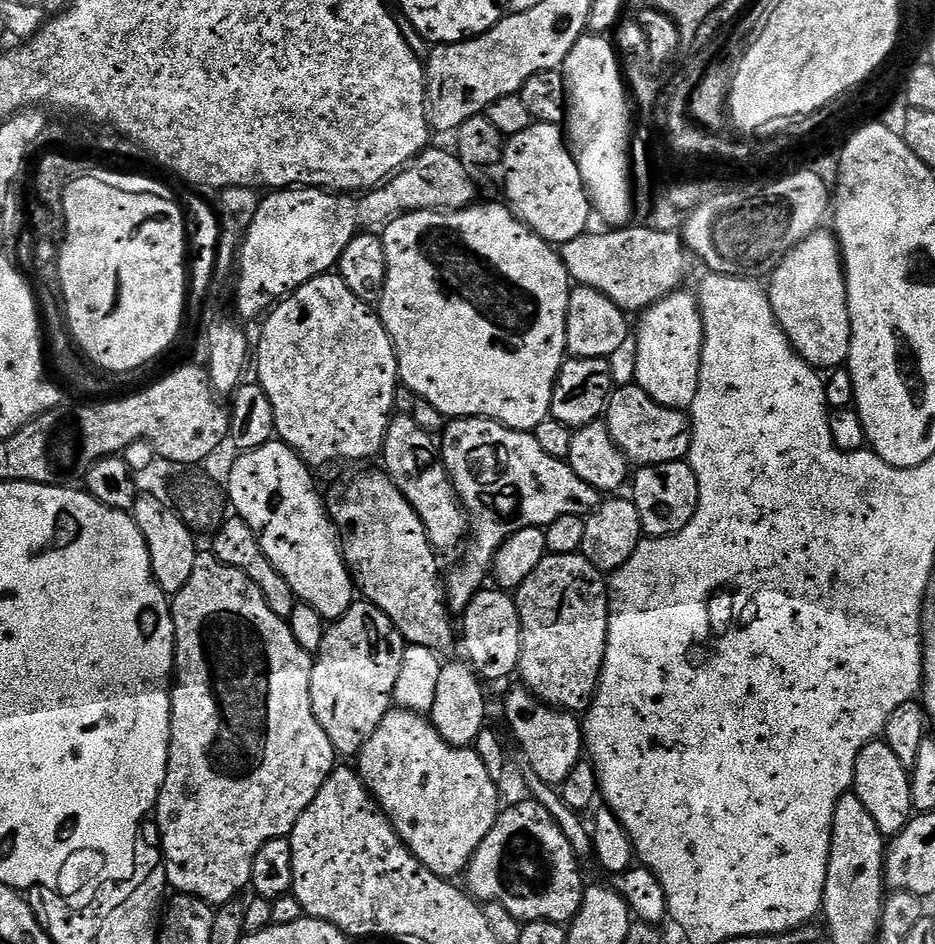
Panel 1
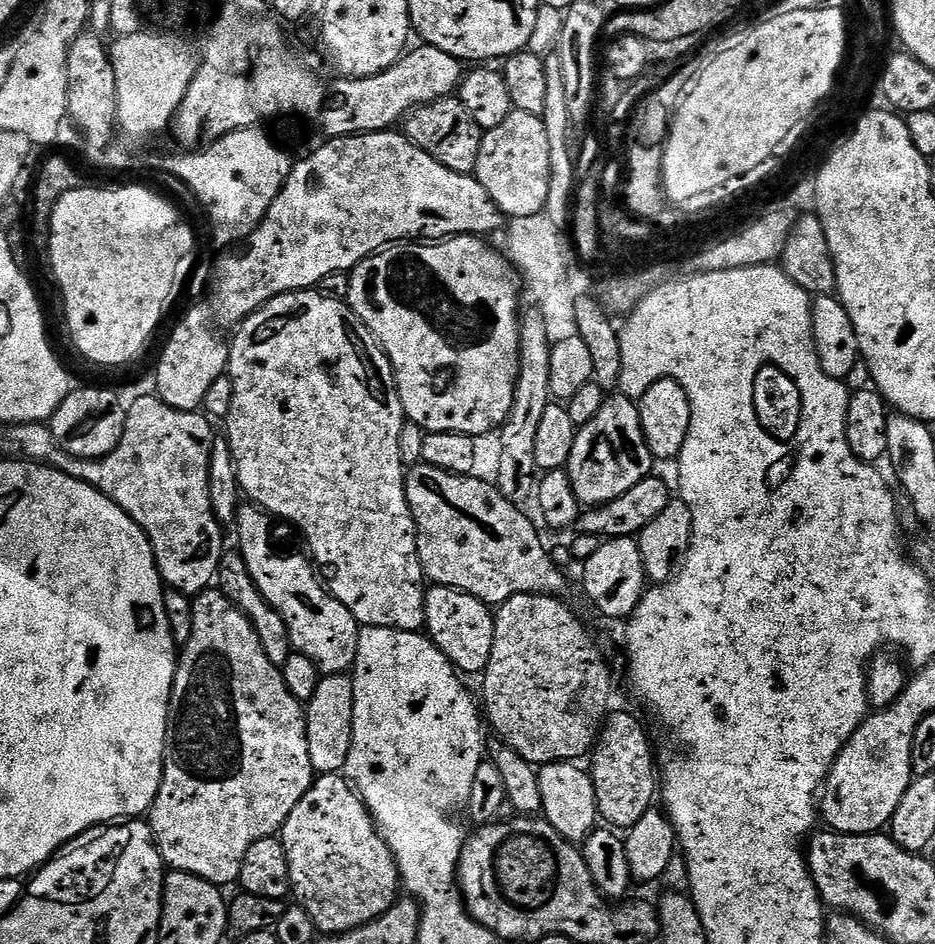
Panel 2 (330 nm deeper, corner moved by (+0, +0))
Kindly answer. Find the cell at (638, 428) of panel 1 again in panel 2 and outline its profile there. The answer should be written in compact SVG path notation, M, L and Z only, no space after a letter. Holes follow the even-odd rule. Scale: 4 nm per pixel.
M609 395L602 402L602 410L598 410L590 422L579 425L574 438L574 450L566 465L574 494L584 506L610 502L626 494L630 486L638 486L642 478L654 472L654 457L646 446L637 401L628 396L616 395Z

